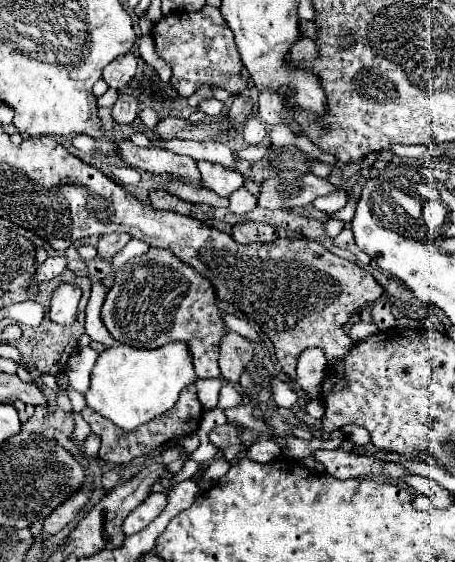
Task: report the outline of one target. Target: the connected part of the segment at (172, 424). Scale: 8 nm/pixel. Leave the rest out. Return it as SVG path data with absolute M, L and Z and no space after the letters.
M189 385L187 389L181 391L177 403L173 405L173 409L169 409L169 413L163 413L161 417L155 417L153 421L149 421L149 425L141 425L133 431L117 429L117 425L105 421L105 417L99 417L99 413L93 413L93 409L87 409L87 407L81 411L81 417L89 423L91 431L101 437L99 459L113 463L113 465L123 465L123 463L129 463L137 457L147 455L151 449L157 449L159 445L163 445L169 439L177 439L177 437L195 433L199 427L199 421L201 421L201 413L203 413L203 407L197 399L197 389L195 389L195 385Z

